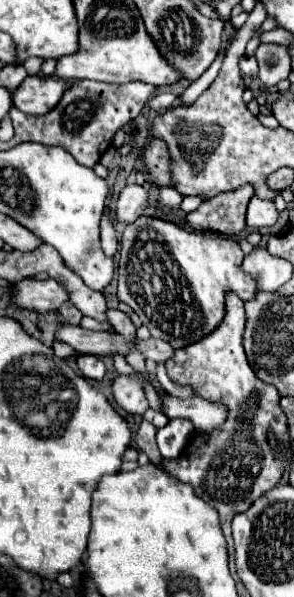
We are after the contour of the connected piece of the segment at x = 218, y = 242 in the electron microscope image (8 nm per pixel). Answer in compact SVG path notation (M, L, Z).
M139 216L139 220L125 226L121 238L117 298L133 308L153 338L167 340L173 348L183 348L207 336L221 322L225 314L225 292L233 290L241 300L249 300L257 294L255 280L241 270L243 256L245 254L233 238L201 230L183 230L175 222Z

